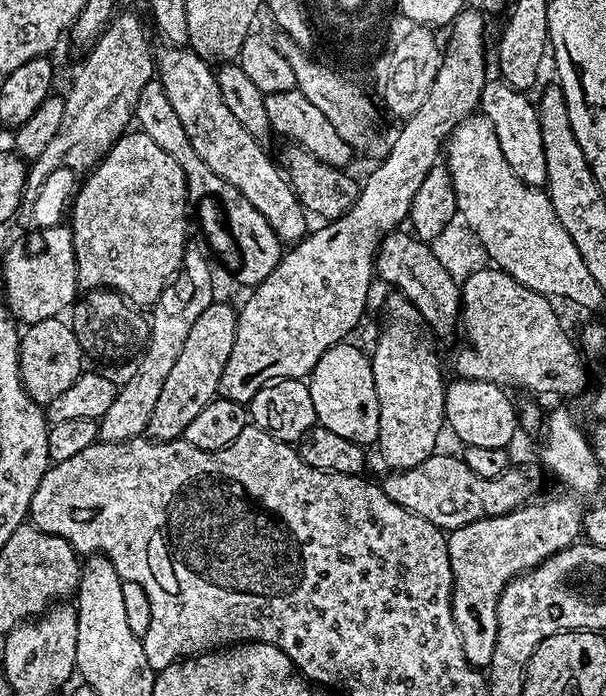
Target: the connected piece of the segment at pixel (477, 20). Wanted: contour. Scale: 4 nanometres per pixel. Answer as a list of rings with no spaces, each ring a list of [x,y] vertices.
[[[466,6],[456,15],[450,25],[452,37],[443,49],[444,61],[440,63],[438,74],[434,78],[434,86],[430,86],[430,98],[422,102],[417,113],[409,120],[403,121],[400,133],[388,152],[388,157],[368,176],[368,181],[360,184],[360,192],[356,201],[350,205],[344,215],[337,220],[321,223],[321,228],[309,231],[304,239],[297,240],[292,248],[283,253],[274,266],[272,273],[260,284],[251,289],[252,297],[239,309],[234,334],[234,350],[230,350],[230,358],[226,362],[226,370],[222,370],[219,395],[225,400],[247,402],[258,394],[267,384],[275,380],[299,380],[307,377],[312,368],[326,354],[328,348],[347,341],[348,336],[360,324],[364,316],[364,307],[368,304],[368,291],[372,288],[376,271],[376,251],[389,232],[397,231],[400,224],[412,214],[414,194],[418,194],[418,186],[426,179],[426,174],[441,159],[442,149],[453,130],[468,116],[479,109],[480,95],[490,73],[484,67],[488,60],[484,57],[484,19],[485,13],[476,6]]]

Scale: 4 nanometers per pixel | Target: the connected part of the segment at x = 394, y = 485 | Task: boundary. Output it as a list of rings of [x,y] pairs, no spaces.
[[[434,454],[426,462],[408,468],[405,472],[395,470],[382,480],[384,493],[398,506],[426,518],[441,530],[461,528],[470,522],[478,522],[487,516],[501,516],[523,508],[533,499],[540,488],[540,476],[532,468],[513,466],[498,478],[478,478],[459,455]]]

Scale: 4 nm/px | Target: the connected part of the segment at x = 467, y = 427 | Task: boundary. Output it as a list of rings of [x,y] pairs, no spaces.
[[[453,379],[444,390],[444,418],[447,427],[464,446],[508,448],[518,433],[518,408],[512,405],[505,389],[488,380]]]

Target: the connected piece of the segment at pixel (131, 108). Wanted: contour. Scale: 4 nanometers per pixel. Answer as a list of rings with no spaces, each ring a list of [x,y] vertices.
[[[124,12],[113,15],[111,23],[95,40],[95,43],[87,49],[88,57],[80,64],[76,77],[72,80],[72,89],[65,93],[62,121],[54,139],[42,150],[42,154],[34,161],[31,161],[28,169],[28,183],[23,200],[20,201],[20,212],[30,214],[34,210],[36,198],[35,191],[38,191],[49,178],[54,170],[60,167],[72,168],[77,174],[85,170],[91,170],[103,160],[116,141],[129,131],[130,125],[135,117],[135,107],[138,106],[138,96],[142,88],[154,79],[154,48],[148,45],[148,32],[144,24],[132,12]]]

